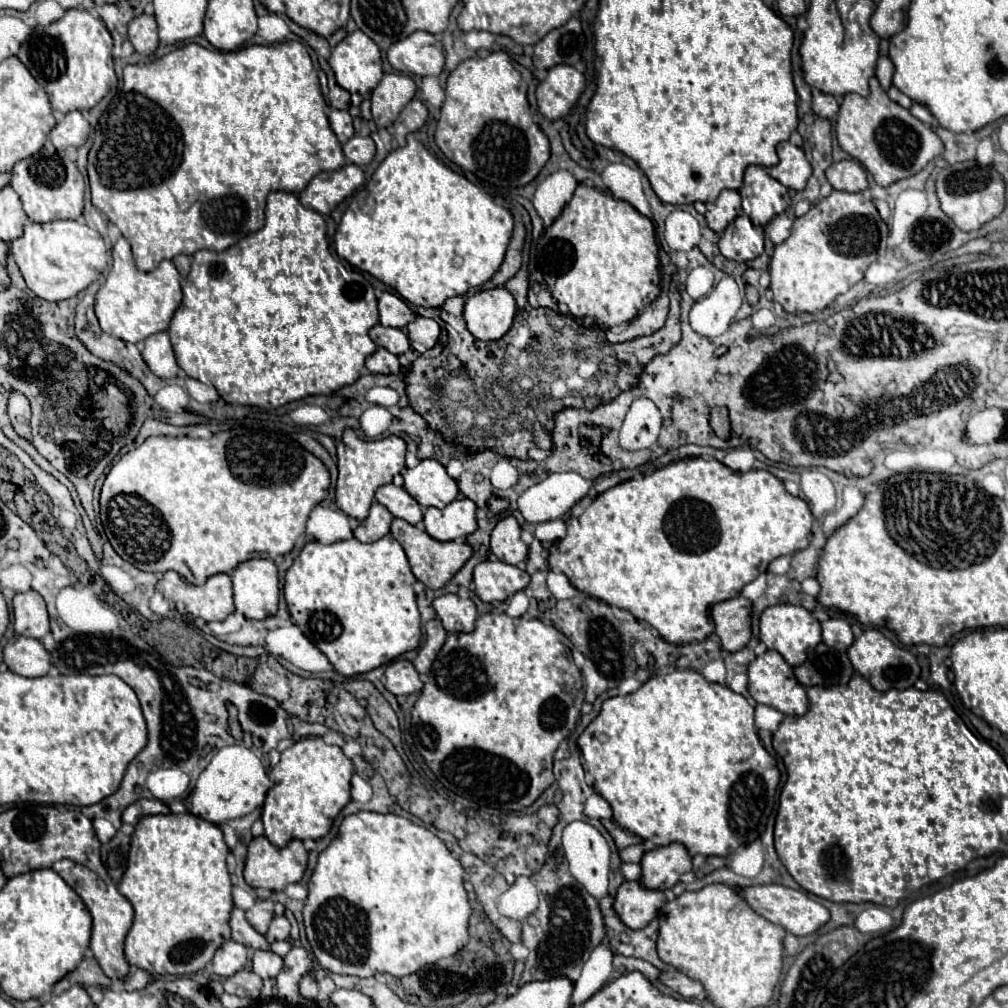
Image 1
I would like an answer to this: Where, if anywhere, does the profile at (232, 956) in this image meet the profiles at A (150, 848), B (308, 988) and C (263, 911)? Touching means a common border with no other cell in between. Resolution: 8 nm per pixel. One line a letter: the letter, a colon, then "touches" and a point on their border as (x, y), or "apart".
A: touches (216, 951)
B: apart
C: apart

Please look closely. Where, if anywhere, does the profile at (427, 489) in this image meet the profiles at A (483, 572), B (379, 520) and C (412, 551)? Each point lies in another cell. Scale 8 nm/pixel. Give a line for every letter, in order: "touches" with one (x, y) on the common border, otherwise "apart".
A: apart
B: apart
C: apart

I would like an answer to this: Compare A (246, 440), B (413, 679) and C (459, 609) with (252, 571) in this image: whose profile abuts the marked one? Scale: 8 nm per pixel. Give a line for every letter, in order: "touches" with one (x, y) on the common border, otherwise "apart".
A: touches (239, 564)
B: apart
C: apart

